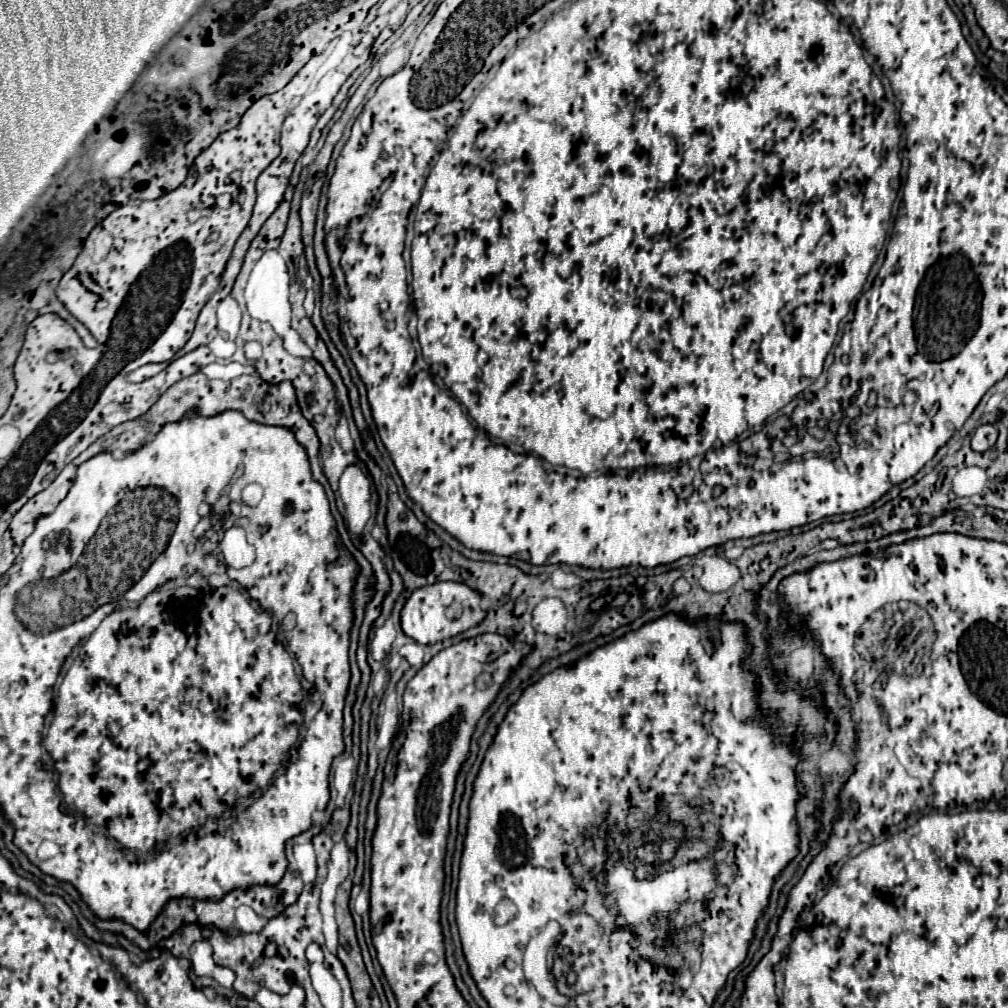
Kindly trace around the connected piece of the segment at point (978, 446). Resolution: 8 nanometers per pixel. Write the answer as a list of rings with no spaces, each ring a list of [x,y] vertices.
[[[992,424],[978,426],[974,436],[972,436],[972,450],[982,454],[982,452],[990,450],[996,444],[996,438],[998,438],[998,430]]]

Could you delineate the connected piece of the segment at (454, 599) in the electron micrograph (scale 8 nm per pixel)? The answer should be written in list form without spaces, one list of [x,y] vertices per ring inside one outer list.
[[[436,582],[432,586],[418,588],[412,592],[400,612],[404,634],[416,642],[440,642],[480,624],[480,620],[484,620],[484,612],[480,610],[480,596],[476,596],[476,592],[472,592],[466,584],[456,582]]]

